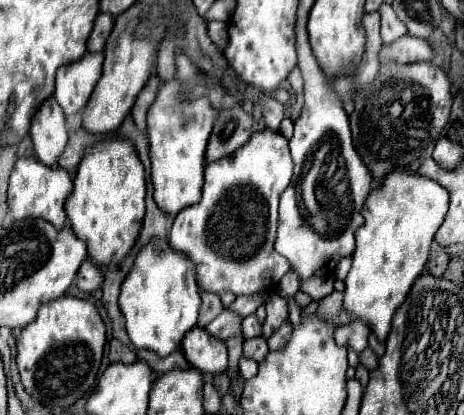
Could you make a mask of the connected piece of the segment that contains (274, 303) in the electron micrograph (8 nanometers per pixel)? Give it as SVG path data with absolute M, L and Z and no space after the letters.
M278 294L267 301L265 323L263 323L263 337L269 337L287 321L287 301Z

